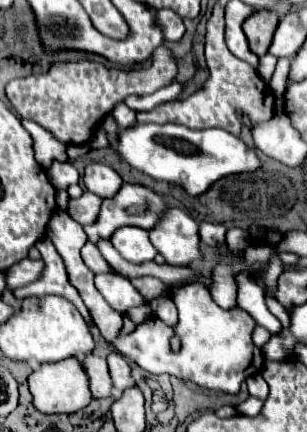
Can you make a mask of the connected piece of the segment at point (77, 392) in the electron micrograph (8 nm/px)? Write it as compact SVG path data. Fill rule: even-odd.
M66 358L54 364L42 364L40 370L28 376L28 386L32 392L32 404L42 414L74 414L84 410L92 400L86 372L82 370L76 358Z

